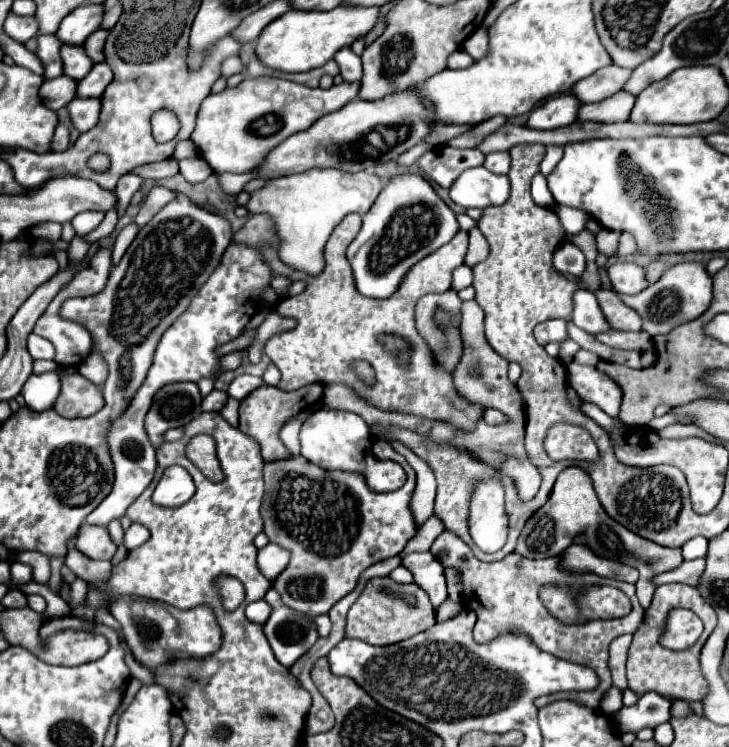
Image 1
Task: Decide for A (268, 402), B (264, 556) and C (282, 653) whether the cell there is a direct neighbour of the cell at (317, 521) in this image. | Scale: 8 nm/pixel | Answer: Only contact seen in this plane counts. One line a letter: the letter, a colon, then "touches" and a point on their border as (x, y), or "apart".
A: touches (278, 460)
B: touches (288, 561)
C: touches (294, 608)

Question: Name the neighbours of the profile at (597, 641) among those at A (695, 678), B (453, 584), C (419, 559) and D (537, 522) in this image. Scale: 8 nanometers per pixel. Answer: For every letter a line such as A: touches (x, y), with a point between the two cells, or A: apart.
A: touches (641, 622)
B: touches (459, 579)
C: touches (436, 558)
D: touches (533, 558)

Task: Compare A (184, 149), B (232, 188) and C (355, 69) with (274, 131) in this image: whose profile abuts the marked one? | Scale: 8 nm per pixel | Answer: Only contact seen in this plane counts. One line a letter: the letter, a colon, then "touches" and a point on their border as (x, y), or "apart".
A: touches (195, 145)
B: touches (236, 173)
C: touches (351, 82)

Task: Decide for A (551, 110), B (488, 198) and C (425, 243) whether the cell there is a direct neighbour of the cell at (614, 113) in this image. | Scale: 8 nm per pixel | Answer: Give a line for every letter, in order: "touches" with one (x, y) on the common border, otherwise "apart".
A: touches (578, 111)
B: apart
C: apart

